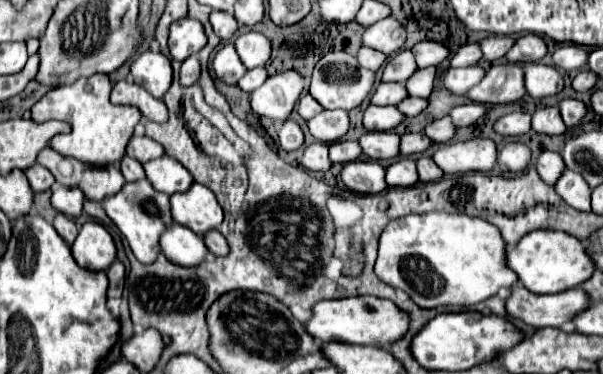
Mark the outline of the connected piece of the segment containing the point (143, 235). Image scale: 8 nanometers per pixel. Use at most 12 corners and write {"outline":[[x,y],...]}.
{"outline":[[148,179],[102,201],[140,263],[174,225],[170,197]]}

